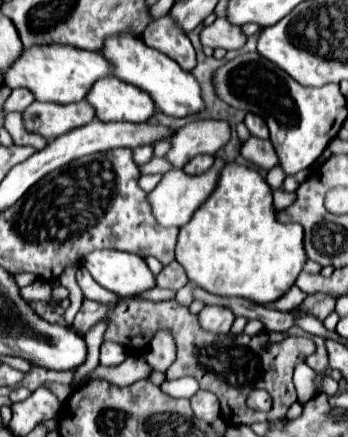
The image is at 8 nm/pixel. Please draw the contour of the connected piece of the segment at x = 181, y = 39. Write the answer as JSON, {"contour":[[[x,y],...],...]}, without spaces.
{"contour":[[[170,16],[152,20],[152,24],[148,24],[148,28],[144,30],[142,40],[144,40],[144,44],[148,44],[148,46],[164,52],[172,60],[176,60],[188,72],[196,66],[192,42],[188,40],[188,36],[184,32],[180,32],[180,28],[176,28],[176,24],[172,24]]]}

